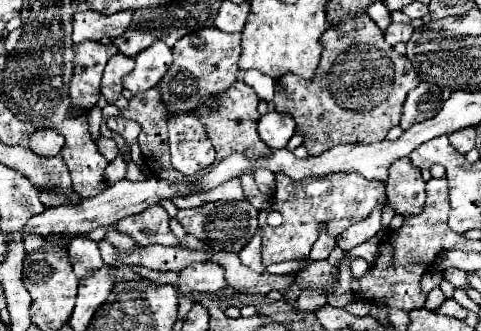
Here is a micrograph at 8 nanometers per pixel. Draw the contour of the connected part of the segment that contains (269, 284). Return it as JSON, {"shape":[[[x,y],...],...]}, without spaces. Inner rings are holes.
{"shape":[[[211,253],[211,261],[219,263],[225,269],[227,285],[247,291],[247,293],[269,293],[277,289],[279,293],[287,293],[287,287],[295,281],[293,275],[269,275],[269,273],[255,273],[249,267],[241,265],[235,253]]]}

